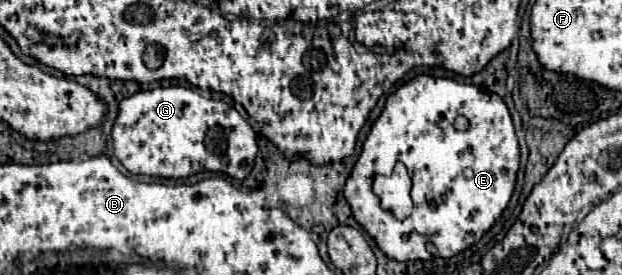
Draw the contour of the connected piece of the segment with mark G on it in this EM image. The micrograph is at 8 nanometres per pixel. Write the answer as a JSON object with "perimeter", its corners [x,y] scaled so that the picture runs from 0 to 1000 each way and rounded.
{"perimeter":[[[273,313],[251,320],[241,335],[219,335],[193,371],[193,407],[180,465],[180,531],[183,567],[209,633],[257,640],[257,647],[302,647],[318,625],[357,625],[370,647],[392,655],[408,604],[415,553],[412,487],[405,458],[379,407],[376,385],[322,349],[309,320]]]}

